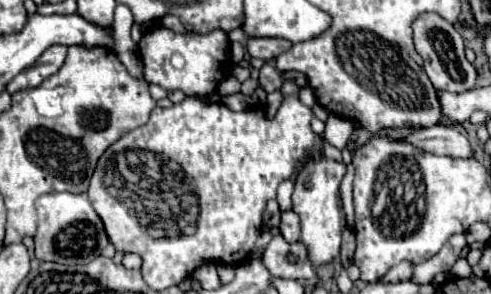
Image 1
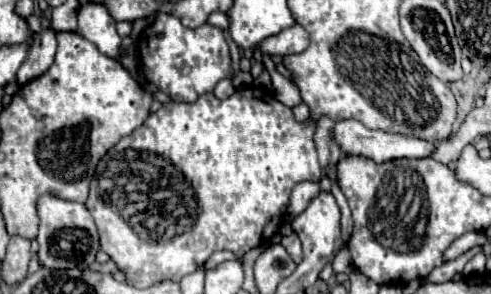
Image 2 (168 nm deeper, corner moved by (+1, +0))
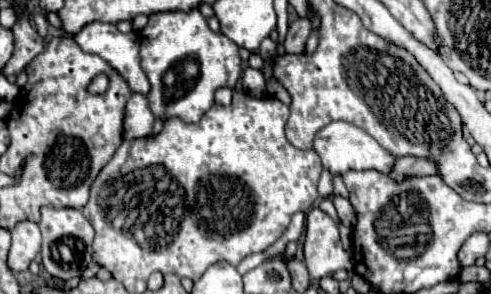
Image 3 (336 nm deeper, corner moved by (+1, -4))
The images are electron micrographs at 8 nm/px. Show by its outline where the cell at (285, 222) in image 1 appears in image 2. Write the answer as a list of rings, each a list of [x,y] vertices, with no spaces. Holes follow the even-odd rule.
[[[295,235],[283,237],[283,239],[281,239],[281,245],[287,249],[287,253],[291,255],[291,259],[293,259],[295,263],[301,263],[303,253],[301,253],[301,241],[299,241],[299,237],[295,237]]]

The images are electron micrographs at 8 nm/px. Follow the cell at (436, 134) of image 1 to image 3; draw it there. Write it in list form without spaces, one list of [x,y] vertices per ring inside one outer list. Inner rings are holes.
[[[333,121],[327,127],[323,127],[315,135],[313,149],[321,157],[323,167],[329,169],[331,173],[339,173],[339,175],[349,169],[375,169],[381,173],[389,173],[397,161],[397,157],[393,153],[389,153],[387,149],[383,149],[369,133],[365,133],[363,129],[359,129],[347,121]]]

